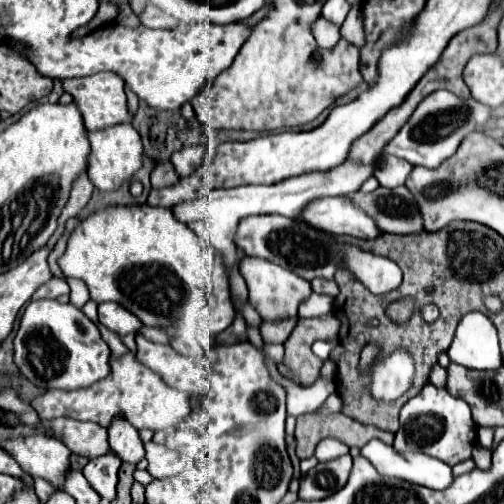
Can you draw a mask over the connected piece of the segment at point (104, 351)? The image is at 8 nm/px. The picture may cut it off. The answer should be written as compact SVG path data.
M40 299L40 301L30 301L28 307L24 309L20 329L14 337L14 361L18 369L24 373L26 379L30 379L36 387L42 389L76 389L76 387L88 387L90 383L96 383L104 379L110 371L108 359L110 359L110 349L100 337L98 327L74 305L58 303L56 299Z

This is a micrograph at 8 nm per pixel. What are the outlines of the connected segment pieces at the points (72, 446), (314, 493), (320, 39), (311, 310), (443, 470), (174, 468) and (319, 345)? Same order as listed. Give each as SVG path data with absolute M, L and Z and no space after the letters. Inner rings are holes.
M52 419L42 423L48 425L58 437L62 437L66 447L76 455L96 459L100 455L110 453L108 433L96 423L84 423L74 419Z
M342 455L334 461L318 463L314 469L310 469L300 479L298 497L312 501L312 499L324 499L324 497L340 491L340 487L344 487L344 483L348 481L350 469L352 469L350 455Z
M322 15L312 23L312 35L322 49L330 49L340 41L340 27L324 19Z
M310 293L310 297L306 297L300 307L298 307L298 315L300 317L320 317L332 311L332 303L334 297L330 295L320 295L320 293Z
M378 439L366 443L360 453L384 477L396 477L428 489L446 489L452 483L452 467L424 453L400 453Z
M154 441L146 443L146 459L148 459L148 473L152 473L154 479L166 479L182 469L182 459L180 453L168 449L166 445L158 445ZM162 473L162 475L160 475Z
M316 341L316 343L312 345L312 351L314 351L322 361L326 361L328 355L330 355L330 351L332 351L336 345L338 345L338 341Z

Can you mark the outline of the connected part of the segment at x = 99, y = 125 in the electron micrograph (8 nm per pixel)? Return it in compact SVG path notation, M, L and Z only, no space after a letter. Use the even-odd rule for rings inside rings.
M96 73L90 77L80 79L64 79L62 81L64 93L72 95L72 101L76 103L80 115L84 117L84 127L88 131L104 129L118 123L128 123L132 119L128 105L126 105L126 93L124 93L124 81L116 73Z

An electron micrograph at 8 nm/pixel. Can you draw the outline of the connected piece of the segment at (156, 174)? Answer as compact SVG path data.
M166 161L166 163L156 163L156 167L150 175L150 181L153 188L160 189L174 185L179 181L179 177L176 175L172 163Z

